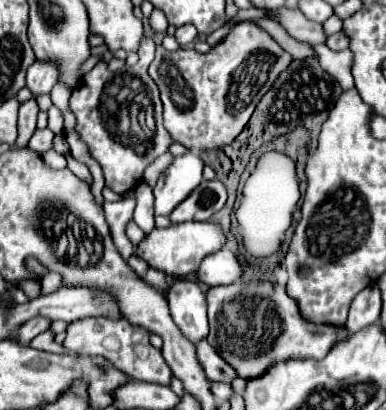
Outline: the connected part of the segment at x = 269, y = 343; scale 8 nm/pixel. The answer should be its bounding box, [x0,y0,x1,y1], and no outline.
[208,282,350,380]

